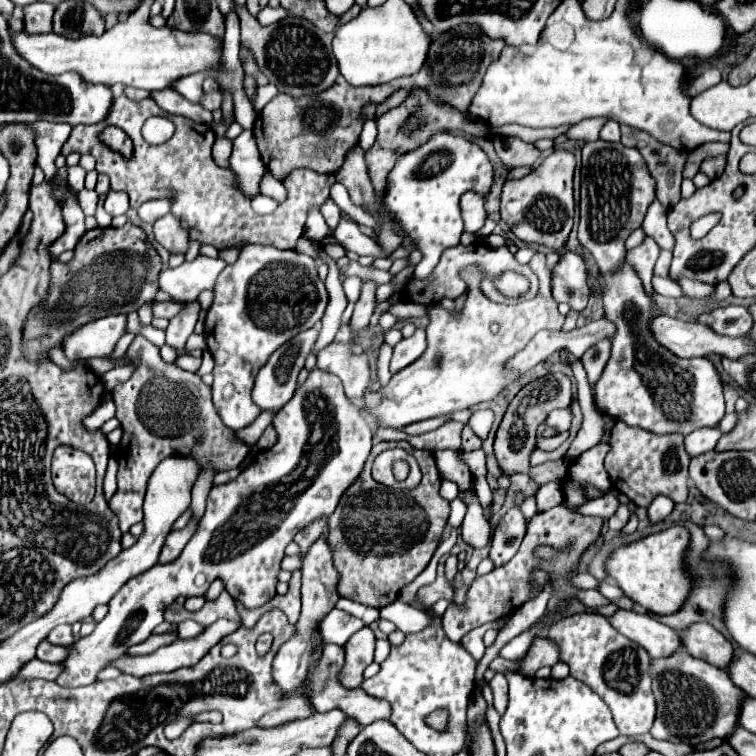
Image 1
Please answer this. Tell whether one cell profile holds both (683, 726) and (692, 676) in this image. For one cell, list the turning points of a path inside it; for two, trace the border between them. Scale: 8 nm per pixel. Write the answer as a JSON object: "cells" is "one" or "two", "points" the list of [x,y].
{"cells":"one","points":[[689,701]]}

